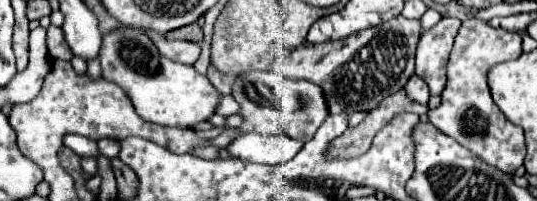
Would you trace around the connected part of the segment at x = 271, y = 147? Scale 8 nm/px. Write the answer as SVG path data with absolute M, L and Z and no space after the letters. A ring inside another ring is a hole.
M246 133L236 137L228 147L228 155L250 161L250 163L264 163L264 165L280 165L290 161L302 149L300 141L294 141L286 135L264 137L258 133Z

